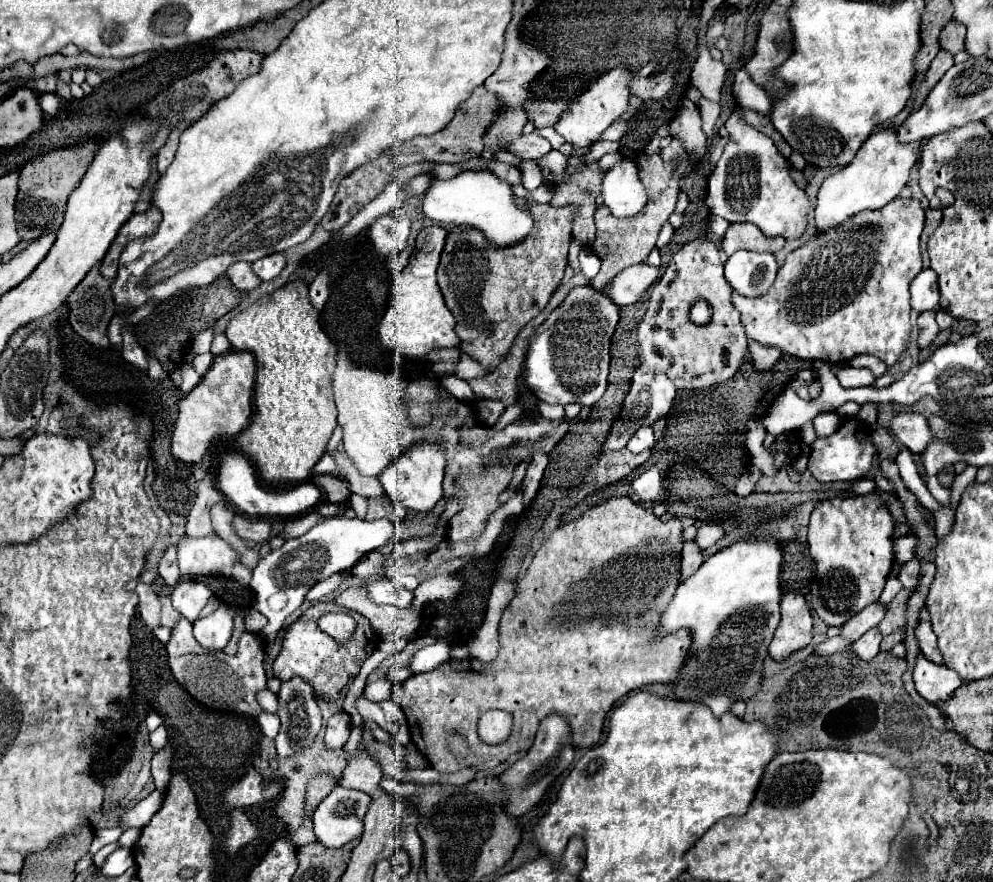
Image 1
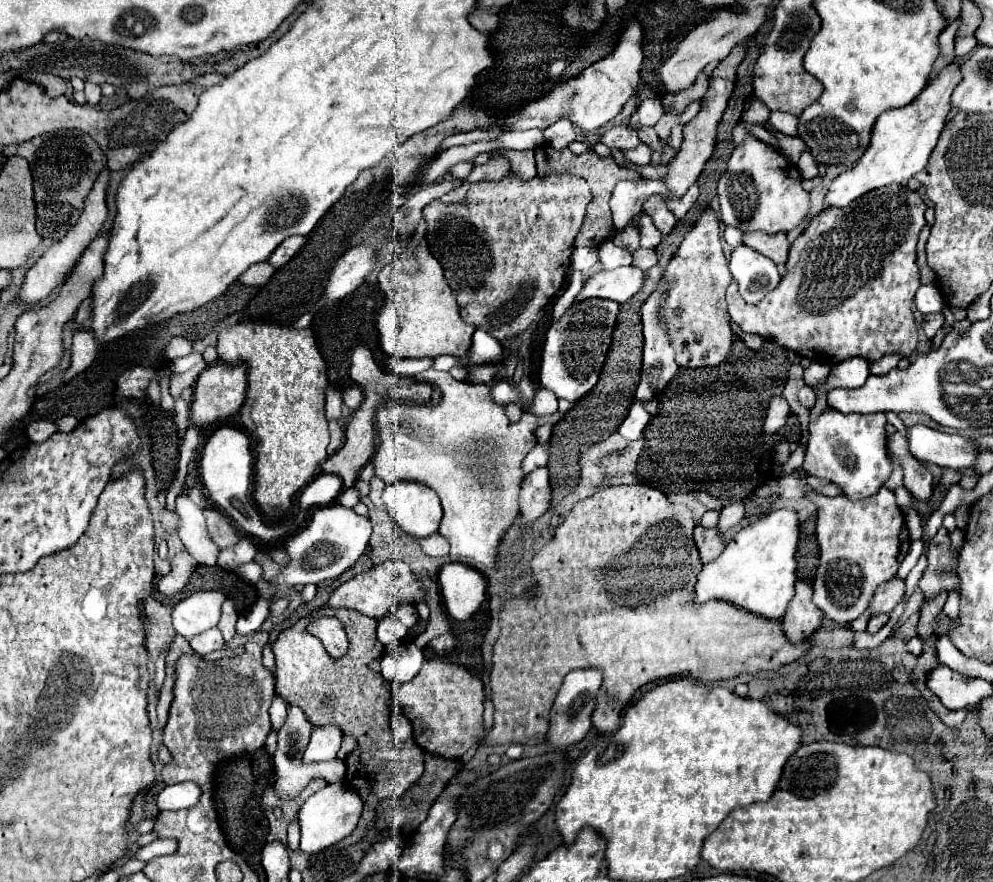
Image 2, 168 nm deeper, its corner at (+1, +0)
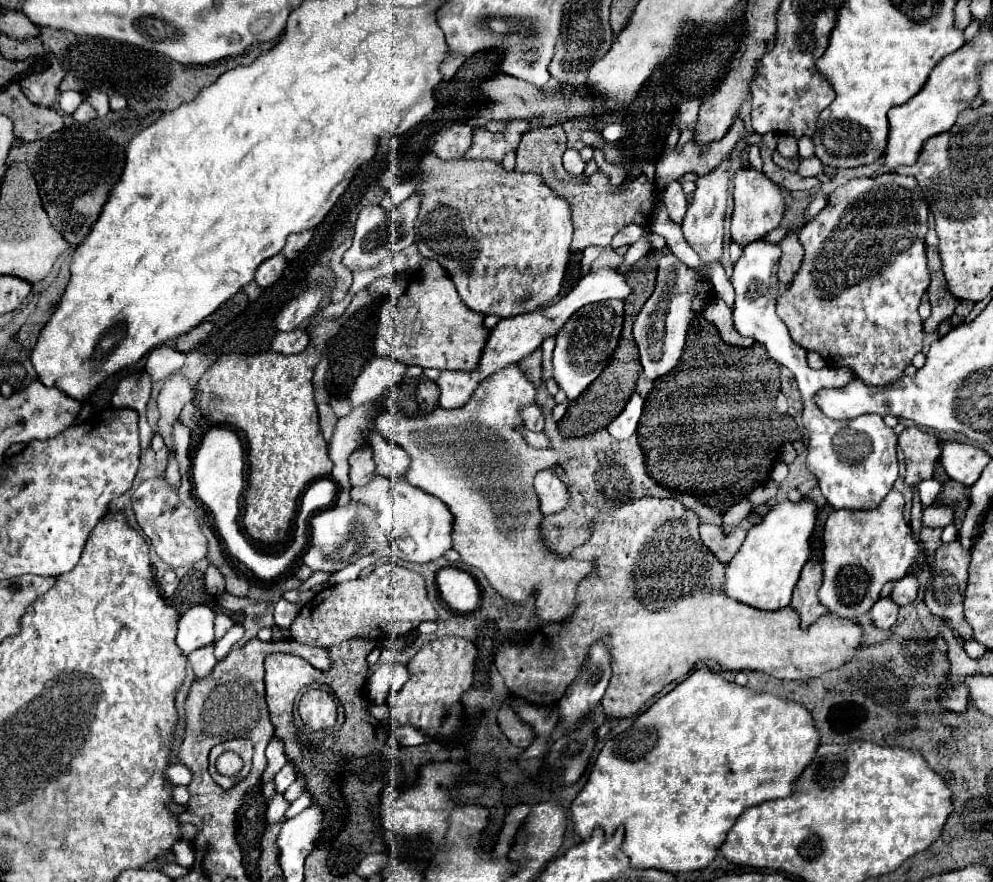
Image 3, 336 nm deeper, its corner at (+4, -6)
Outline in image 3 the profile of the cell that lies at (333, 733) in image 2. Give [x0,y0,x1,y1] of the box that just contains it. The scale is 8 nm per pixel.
[275,763,297,793]

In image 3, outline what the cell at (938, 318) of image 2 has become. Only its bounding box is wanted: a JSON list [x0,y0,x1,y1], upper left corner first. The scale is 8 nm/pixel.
[923,247,957,333]

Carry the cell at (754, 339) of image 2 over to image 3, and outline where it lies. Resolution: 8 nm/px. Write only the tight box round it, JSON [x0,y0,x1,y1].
[703,297,755,347]

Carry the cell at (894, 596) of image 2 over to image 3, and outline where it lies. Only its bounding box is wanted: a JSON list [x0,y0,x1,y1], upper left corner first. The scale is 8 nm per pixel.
[891,575,919,607]

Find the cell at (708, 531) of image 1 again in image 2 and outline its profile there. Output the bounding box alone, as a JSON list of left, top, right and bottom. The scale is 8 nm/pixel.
[718,501,744,533]

